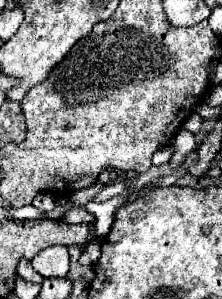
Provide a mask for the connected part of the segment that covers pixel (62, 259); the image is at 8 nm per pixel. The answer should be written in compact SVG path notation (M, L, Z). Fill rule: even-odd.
M50 246L32 258L32 266L44 278L52 278L52 276L64 278L70 266L68 250L64 246Z

